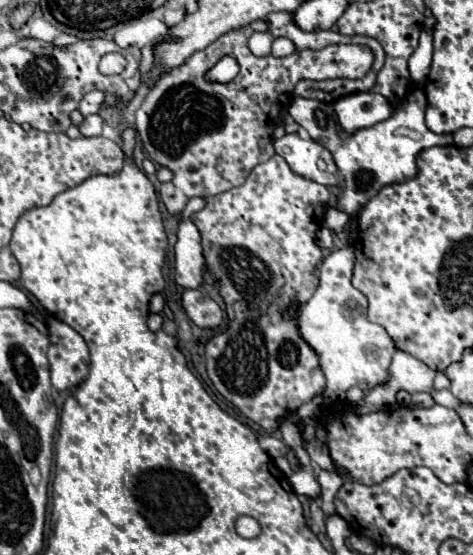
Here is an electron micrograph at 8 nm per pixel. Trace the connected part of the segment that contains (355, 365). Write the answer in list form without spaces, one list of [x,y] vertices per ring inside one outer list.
[[[352,247],[332,251],[320,265],[320,287],[316,289],[312,299],[302,307],[298,317],[300,333],[320,355],[320,367],[328,381],[324,389],[324,405],[346,399],[346,391],[350,387],[360,387],[366,391],[386,383],[390,377],[388,367],[392,361],[392,353],[396,351],[396,345],[386,333],[386,329],[368,321],[368,301],[350,283],[352,267]]]

